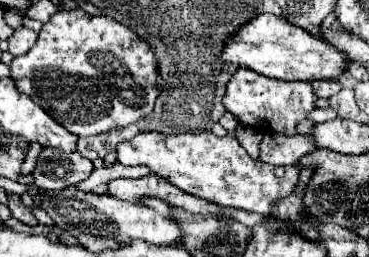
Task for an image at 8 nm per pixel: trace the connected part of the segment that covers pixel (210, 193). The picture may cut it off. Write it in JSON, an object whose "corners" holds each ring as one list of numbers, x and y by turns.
{"corners":[[150,130,136,134,128,142,120,142,116,152,118,162,124,166,148,166,156,176,168,180,188,194,258,214,272,214,274,204,292,194,300,178,300,168,296,164,268,166,260,160,252,160,238,144,234,134,218,138,212,132,162,134]]}

